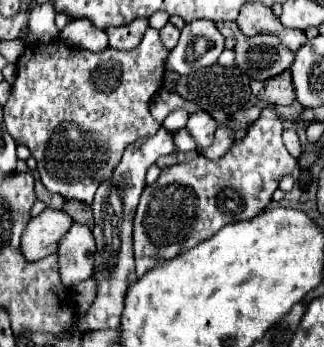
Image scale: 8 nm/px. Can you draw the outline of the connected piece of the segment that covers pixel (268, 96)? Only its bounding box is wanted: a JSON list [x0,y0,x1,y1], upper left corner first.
[251,72,295,104]

